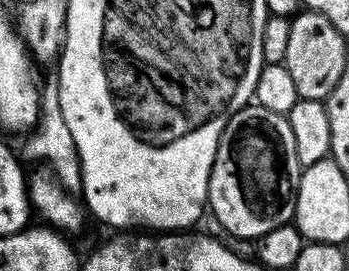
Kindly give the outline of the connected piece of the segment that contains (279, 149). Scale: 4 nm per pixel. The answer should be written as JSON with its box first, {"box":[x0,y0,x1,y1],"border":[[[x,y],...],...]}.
{"box":[208,104,303,240],"border":[[[247,104],[230,117],[222,130],[208,184],[208,210],[230,234],[238,238],[260,240],[268,232],[294,221],[294,205],[298,195],[298,181],[303,167],[296,156],[296,140],[292,137],[287,115],[277,114],[257,104]]]}

